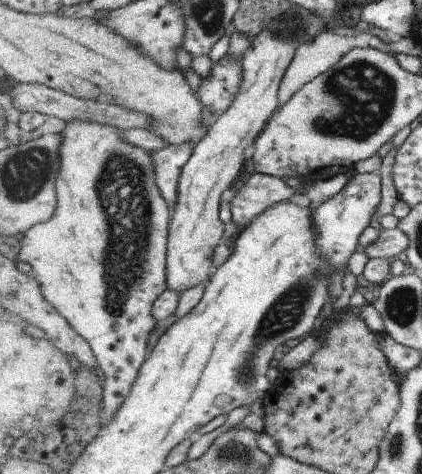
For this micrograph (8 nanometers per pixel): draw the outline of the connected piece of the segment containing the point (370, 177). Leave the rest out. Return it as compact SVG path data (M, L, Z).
M375 172L353 173L348 185L330 198L327 202L315 209L315 224L317 225L317 246L323 253L333 269L329 276L331 279L330 295L337 297L344 291L342 279L348 269L348 261L352 253L360 250L359 239L362 232L372 223L382 201L382 179Z

